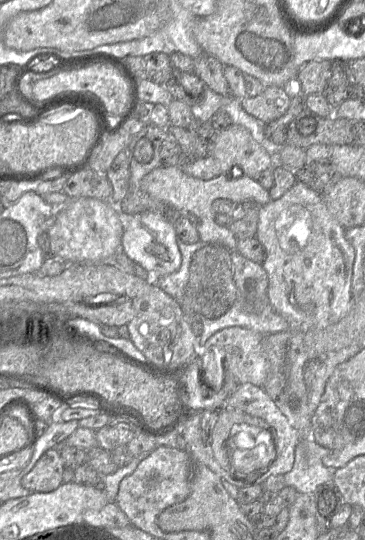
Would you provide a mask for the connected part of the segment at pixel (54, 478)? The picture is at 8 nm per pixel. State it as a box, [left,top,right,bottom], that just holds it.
[21,448,64,492]

